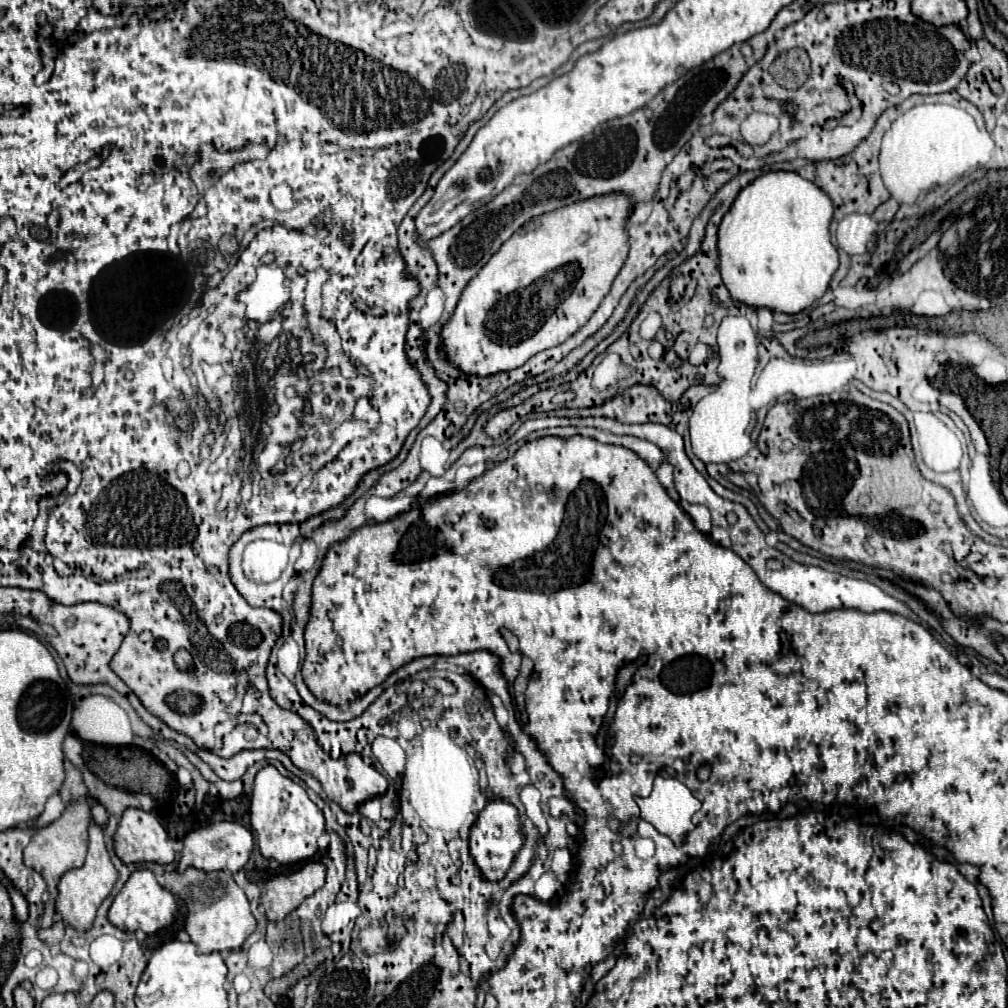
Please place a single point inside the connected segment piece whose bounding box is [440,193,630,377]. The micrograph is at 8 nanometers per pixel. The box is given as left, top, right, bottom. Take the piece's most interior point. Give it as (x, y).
(548, 278)

